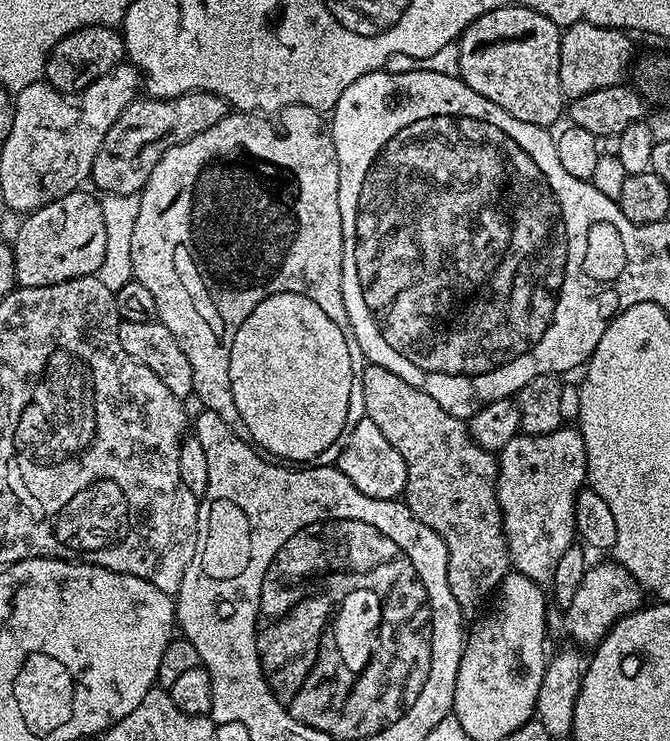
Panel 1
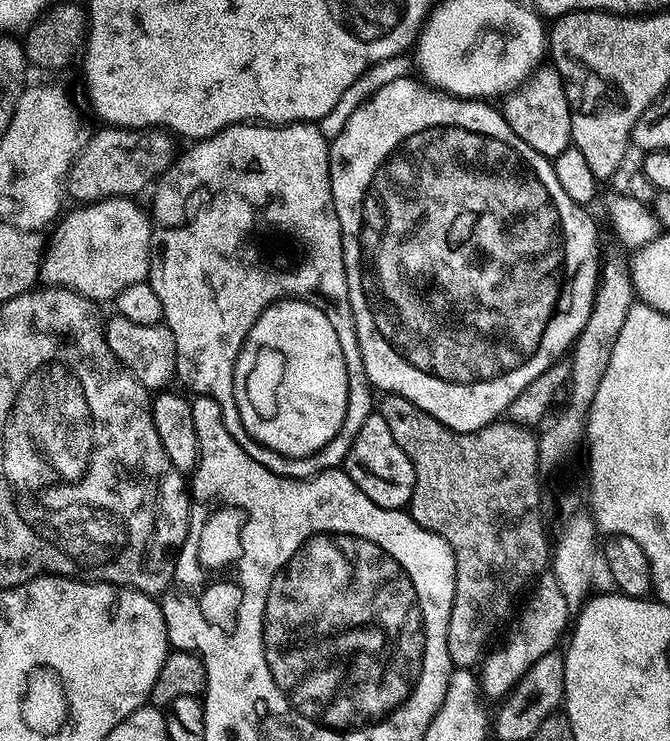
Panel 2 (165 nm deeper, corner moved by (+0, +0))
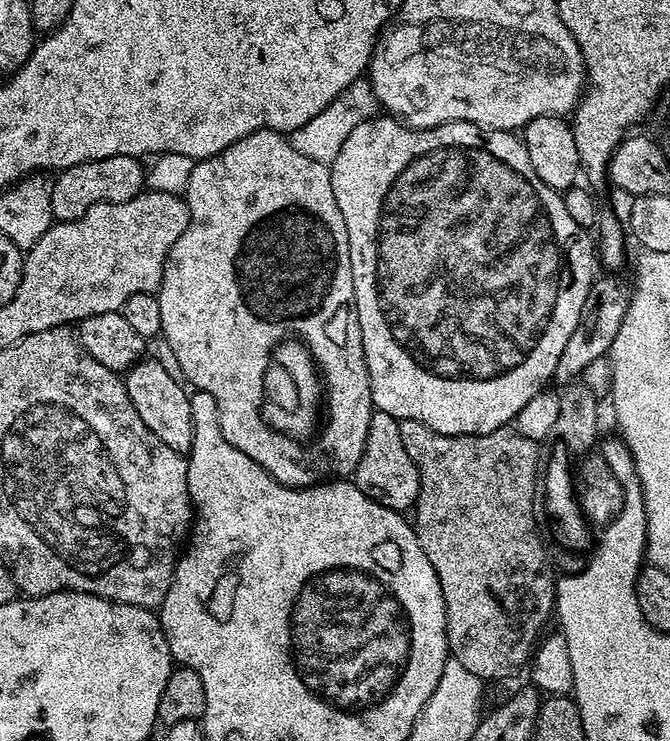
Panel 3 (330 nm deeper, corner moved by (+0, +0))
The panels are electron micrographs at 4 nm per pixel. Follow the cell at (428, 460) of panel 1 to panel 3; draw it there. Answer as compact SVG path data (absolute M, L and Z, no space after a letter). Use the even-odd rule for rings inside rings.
M417 420L400 421L400 429L402 446L406 446L406 454L410 454L420 475L414 527L442 586L451 659L462 662L480 680L500 680L529 663L541 637L540 630L556 607L554 564L551 559L548 561L548 552L540 537L542 529L535 525L533 517L538 477L542 472L541 445L512 426L484 432L481 436L442 434Z

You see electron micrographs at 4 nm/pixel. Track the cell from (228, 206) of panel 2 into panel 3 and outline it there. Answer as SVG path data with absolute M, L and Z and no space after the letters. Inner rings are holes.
M263 128L234 142L229 148L210 158L195 161L188 179L186 199L190 222L184 233L178 238L178 242L174 242L174 246L168 252L168 260L164 264L164 277L158 293L162 306L162 336L168 341L170 350L174 350L174 358L178 358L178 366L182 366L183 379L195 391L205 392L210 394L210 398L214 398L222 438L226 438L230 446L242 450L246 458L258 462L258 466L262 466L262 470L266 470L278 483L286 485L287 488L310 488L329 478L351 477L355 473L358 462L362 458L362 450L366 446L366 430L370 430L370 418L374 405L370 390L368 363L362 346L362 330L356 309L348 231L346 222L342 222L342 210L338 210L338 198L334 198L331 167L302 154L292 145L291 139L285 133ZM289 338L299 338L311 352L312 359L318 365L319 375L322 377L326 400L328 396L328 425L325 426L324 433L320 436L320 444L312 444L309 448L303 448L304 444L299 439L277 432L264 420L261 412L265 400L264 376L273 359L274 349L281 341L287 341Z

